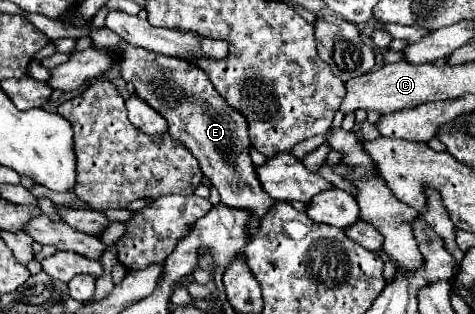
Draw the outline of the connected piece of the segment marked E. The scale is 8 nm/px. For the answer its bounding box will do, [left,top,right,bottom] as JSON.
[90,27,274,218]

